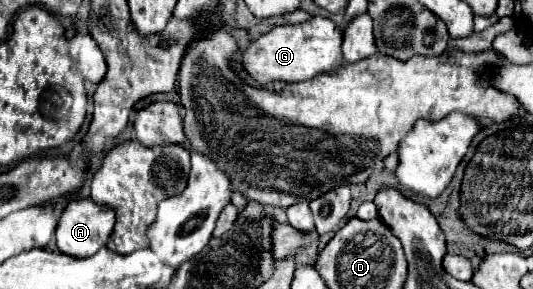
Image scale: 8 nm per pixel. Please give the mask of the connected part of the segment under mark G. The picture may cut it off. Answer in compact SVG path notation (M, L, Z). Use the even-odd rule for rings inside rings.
M313 16L311 21L299 25L273 27L271 31L249 43L249 47L241 53L241 63L249 77L259 83L259 87L265 87L267 83L273 81L285 83L307 81L317 73L333 71L339 65L343 65L341 31L331 19L321 16Z

